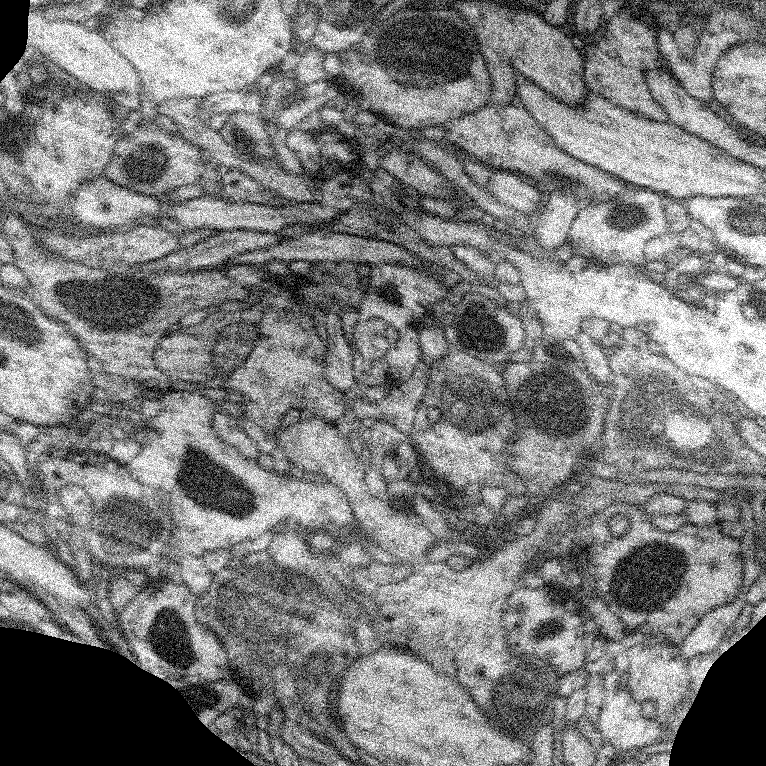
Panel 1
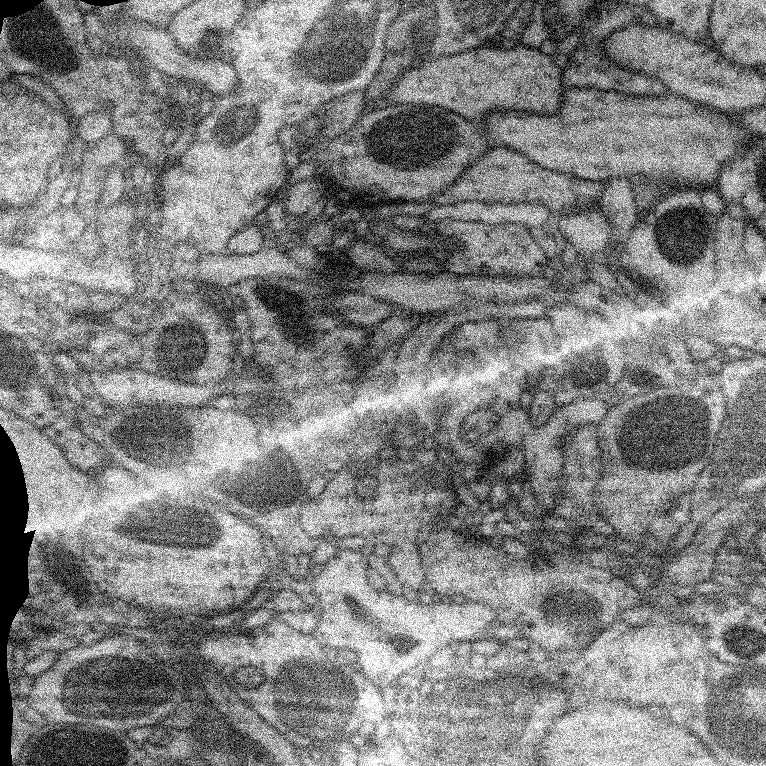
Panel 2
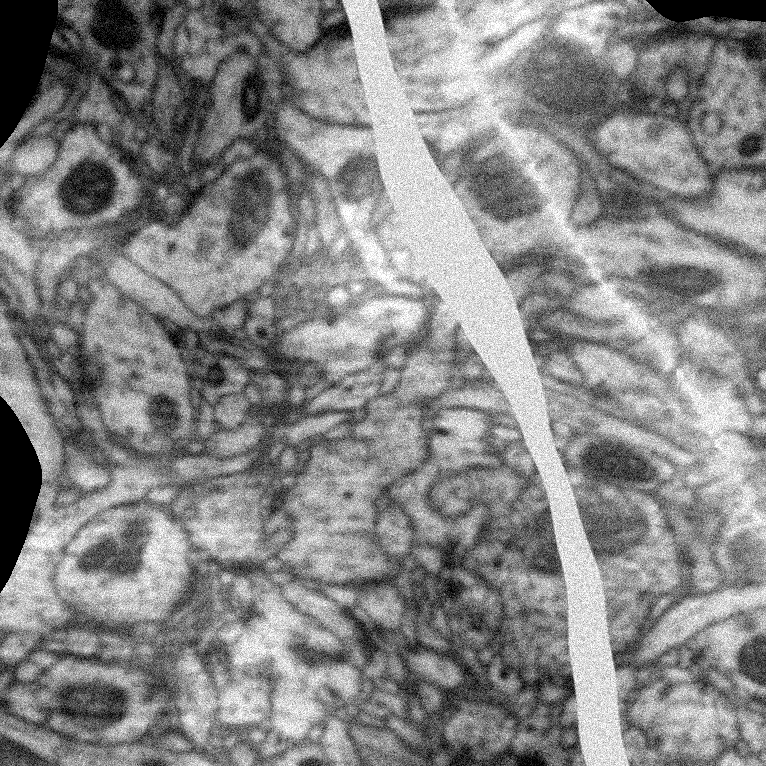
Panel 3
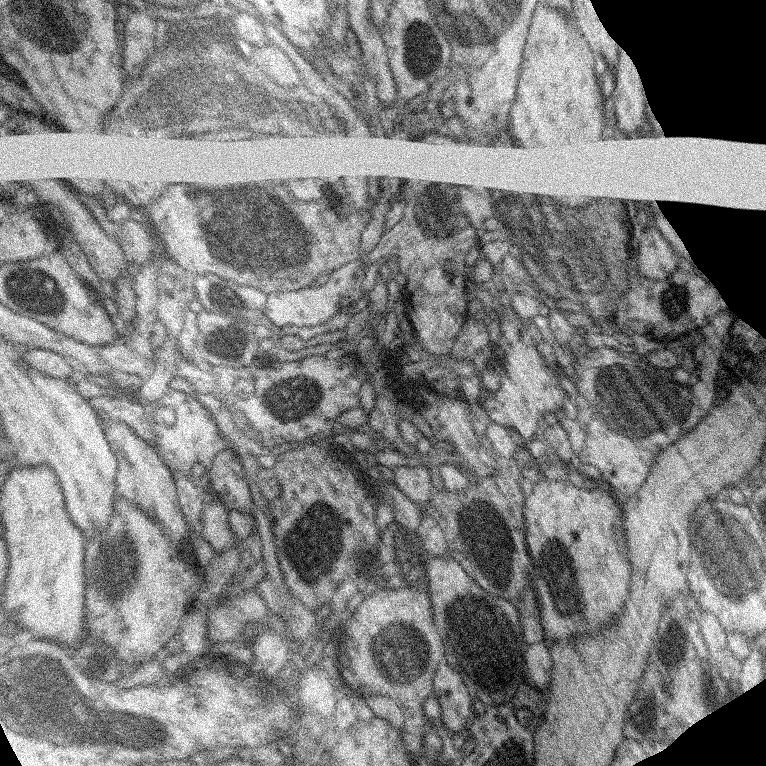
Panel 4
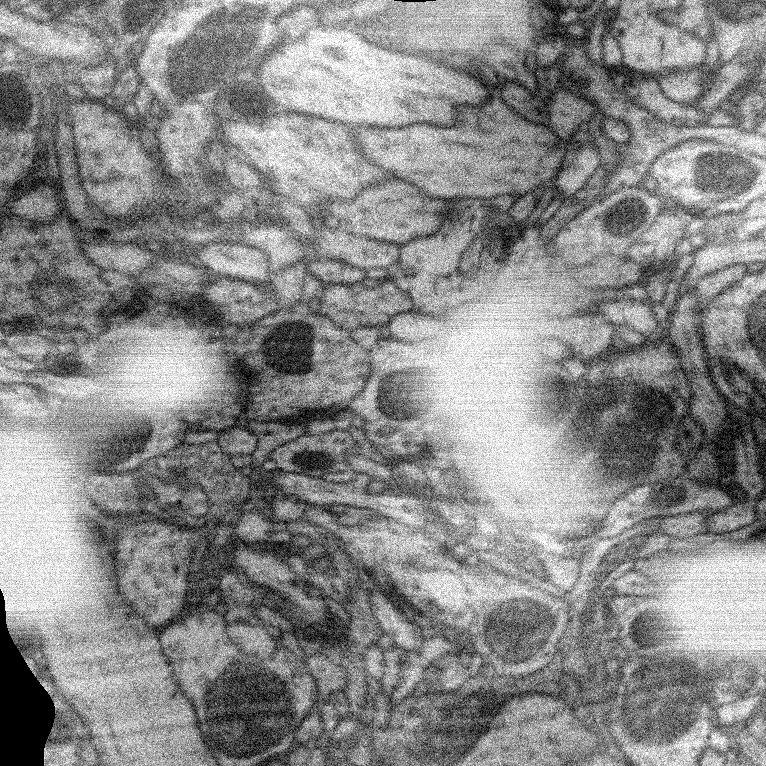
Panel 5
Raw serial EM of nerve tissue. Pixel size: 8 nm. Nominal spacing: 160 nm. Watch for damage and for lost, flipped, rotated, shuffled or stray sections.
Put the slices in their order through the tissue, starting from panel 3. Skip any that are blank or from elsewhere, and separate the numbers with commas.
3, 1, 2, 4, 5

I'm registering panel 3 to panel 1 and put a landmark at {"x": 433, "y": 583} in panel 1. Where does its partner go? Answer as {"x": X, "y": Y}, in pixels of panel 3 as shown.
{"x": 543, "y": 722}

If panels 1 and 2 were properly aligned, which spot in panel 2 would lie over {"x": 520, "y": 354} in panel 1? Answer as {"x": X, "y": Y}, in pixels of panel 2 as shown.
{"x": 630, "y": 392}

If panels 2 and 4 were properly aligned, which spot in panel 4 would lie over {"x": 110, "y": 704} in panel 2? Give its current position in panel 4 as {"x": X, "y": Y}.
{"x": 736, "y": 535}

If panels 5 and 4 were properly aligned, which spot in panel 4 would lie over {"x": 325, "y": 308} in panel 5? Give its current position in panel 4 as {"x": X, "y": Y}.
{"x": 262, "y": 534}

